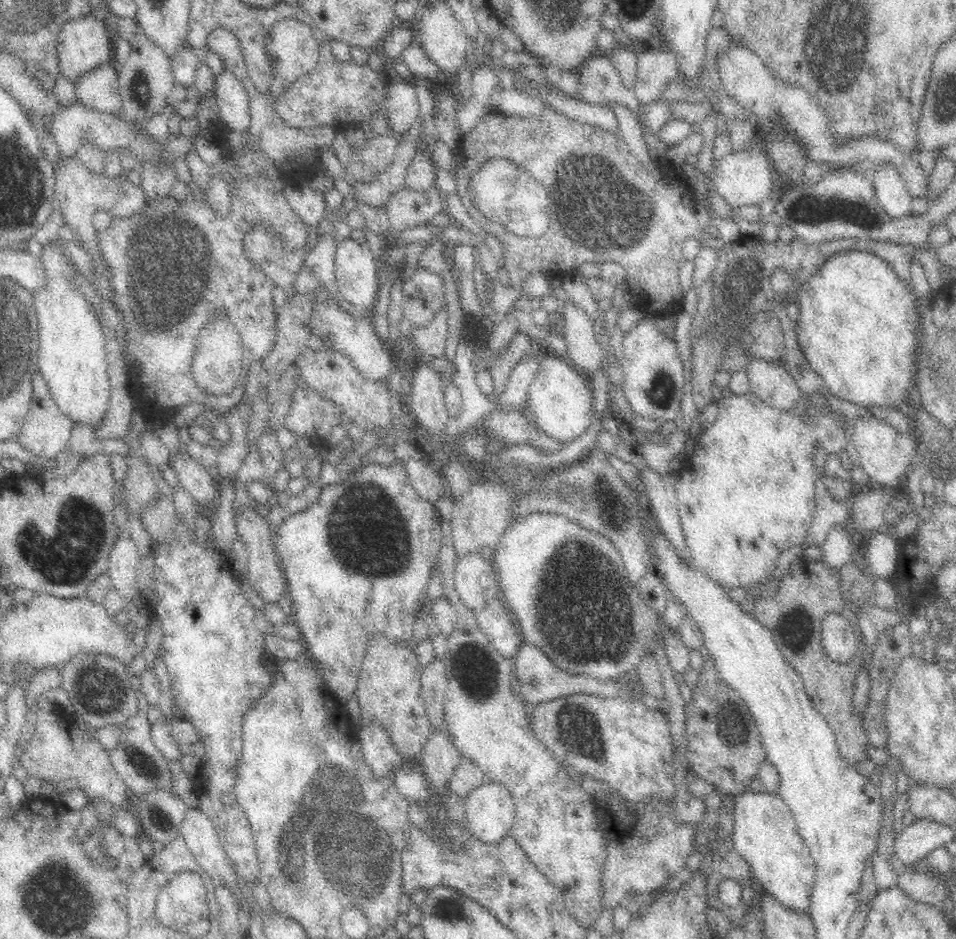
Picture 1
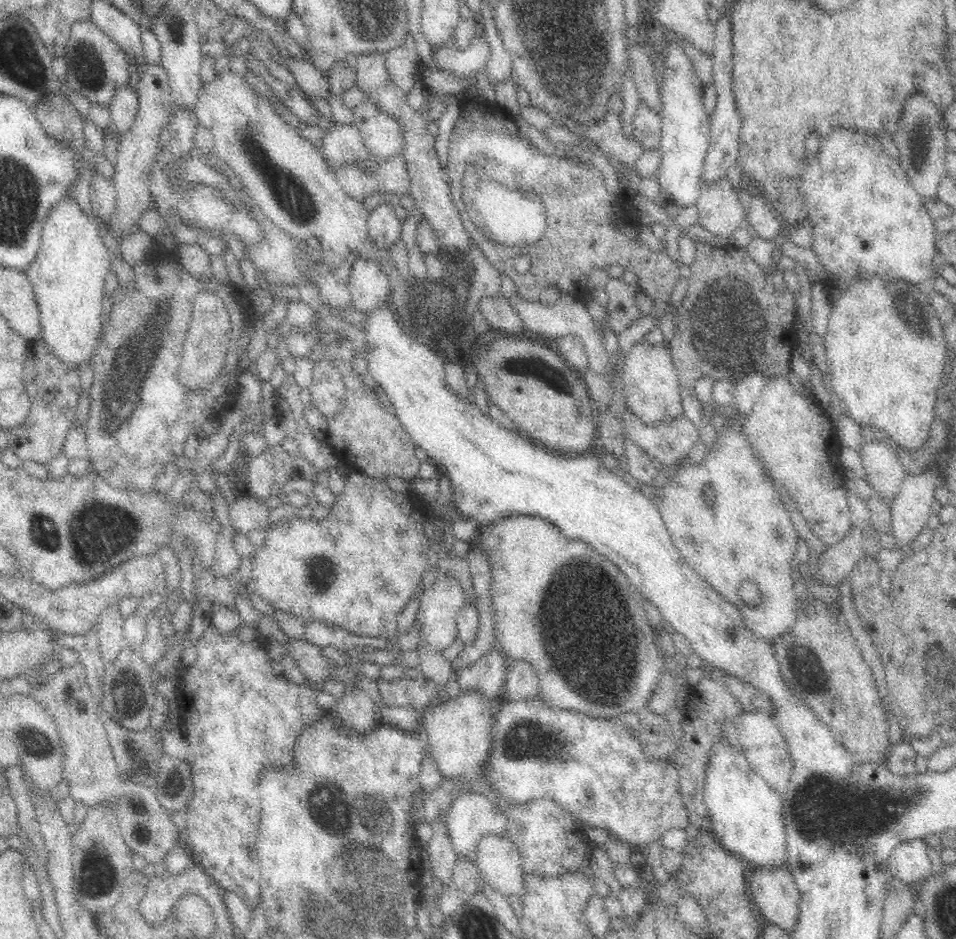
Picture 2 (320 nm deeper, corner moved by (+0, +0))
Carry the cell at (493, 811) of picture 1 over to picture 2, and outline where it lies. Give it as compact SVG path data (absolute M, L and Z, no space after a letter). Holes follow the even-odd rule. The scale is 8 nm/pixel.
M484 835L478 843L474 860L481 884L488 885L502 897L520 898L527 893L523 857L508 836Z

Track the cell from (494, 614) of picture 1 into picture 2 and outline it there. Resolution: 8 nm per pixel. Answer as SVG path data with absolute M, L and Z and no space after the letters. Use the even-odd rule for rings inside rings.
M495 647L474 664L456 668L454 674L457 674L461 693L478 692L488 700L499 702L508 665L503 654Z

